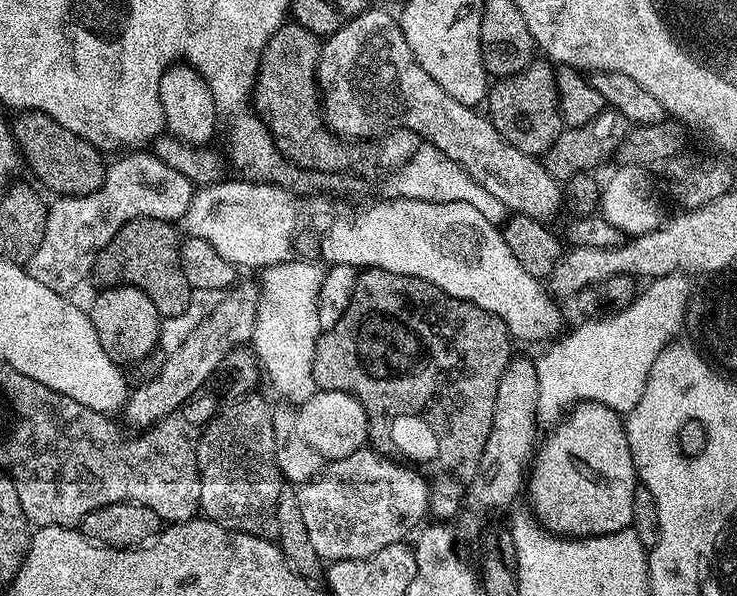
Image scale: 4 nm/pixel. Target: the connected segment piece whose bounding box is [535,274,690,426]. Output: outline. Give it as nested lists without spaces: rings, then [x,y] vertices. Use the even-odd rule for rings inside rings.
[[[684,274],[657,276],[651,281],[648,289],[641,291],[630,306],[621,312],[601,314],[595,318],[585,319],[585,324],[577,326],[573,332],[565,331],[559,338],[547,345],[541,360],[535,361],[538,378],[538,410],[536,415],[541,425],[552,426],[565,415],[566,410],[585,400],[610,406],[614,411],[627,414],[638,406],[638,398],[642,398],[642,390],[646,390],[646,378],[650,378],[650,366],[654,366],[654,358],[662,354],[666,345],[673,343],[676,336],[686,324],[688,315],[689,277]]]

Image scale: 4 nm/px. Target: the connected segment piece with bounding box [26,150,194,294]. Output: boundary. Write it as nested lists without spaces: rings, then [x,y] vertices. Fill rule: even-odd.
[[[132,150],[121,160],[116,160],[107,165],[104,174],[104,185],[98,190],[94,190],[89,196],[60,196],[51,201],[48,209],[48,229],[42,238],[42,246],[27,262],[27,270],[42,286],[50,286],[50,290],[61,294],[71,293],[71,288],[76,288],[84,279],[93,275],[96,267],[96,255],[102,251],[107,244],[118,234],[118,230],[126,222],[136,220],[140,216],[149,216],[155,220],[166,220],[169,222],[181,221],[190,202],[194,184],[188,181],[188,176],[184,172],[179,172],[167,159],[163,159],[160,164],[156,164],[159,155],[148,150]]]

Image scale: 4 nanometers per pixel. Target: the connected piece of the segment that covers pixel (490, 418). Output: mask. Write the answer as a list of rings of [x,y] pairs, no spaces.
[[[365,268],[356,277],[356,285],[354,286],[354,294],[350,298],[350,306],[346,306],[346,314],[342,314],[342,318],[338,318],[338,322],[333,328],[321,331],[316,349],[314,350],[314,370],[312,371],[312,379],[317,389],[326,392],[349,392],[351,396],[355,396],[356,400],[363,406],[368,415],[368,434],[370,444],[375,451],[381,452],[384,456],[399,458],[401,461],[407,462],[412,466],[421,466],[420,464],[428,464],[427,475],[430,477],[430,512],[437,521],[451,521],[451,516],[455,514],[459,508],[465,503],[468,485],[472,483],[472,479],[476,476],[476,471],[480,465],[482,458],[482,450],[486,450],[486,438],[490,438],[490,426],[494,422],[494,402],[498,402],[498,382],[502,382],[504,372],[508,368],[508,361],[513,359],[512,344],[514,345],[513,337],[509,336],[508,328],[502,322],[502,318],[498,318],[494,314],[490,314],[486,310],[482,310],[477,304],[472,304],[468,300],[459,300],[450,294],[446,294],[442,290],[438,290],[438,286],[434,286],[430,282],[426,282],[417,276],[407,276],[406,274],[394,274],[390,270],[382,270],[381,268]]]

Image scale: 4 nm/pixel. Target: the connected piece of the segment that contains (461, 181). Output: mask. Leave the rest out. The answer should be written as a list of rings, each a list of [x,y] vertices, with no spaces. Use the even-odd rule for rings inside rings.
[[[421,143],[414,158],[410,158],[410,162],[406,162],[401,168],[395,169],[392,178],[392,188],[396,191],[393,193],[397,197],[405,196],[411,200],[425,200],[426,202],[466,202],[474,206],[474,210],[478,210],[478,214],[482,214],[482,218],[486,218],[491,224],[500,226],[506,219],[504,204],[498,202],[494,194],[484,190],[466,170],[462,170],[462,166],[454,163],[449,156],[435,148],[433,144]]]

